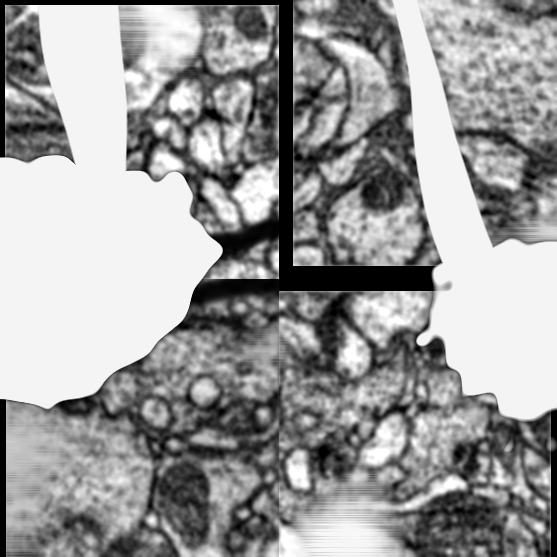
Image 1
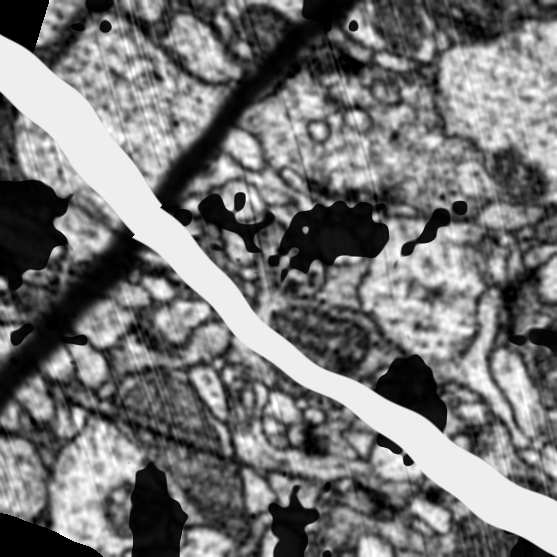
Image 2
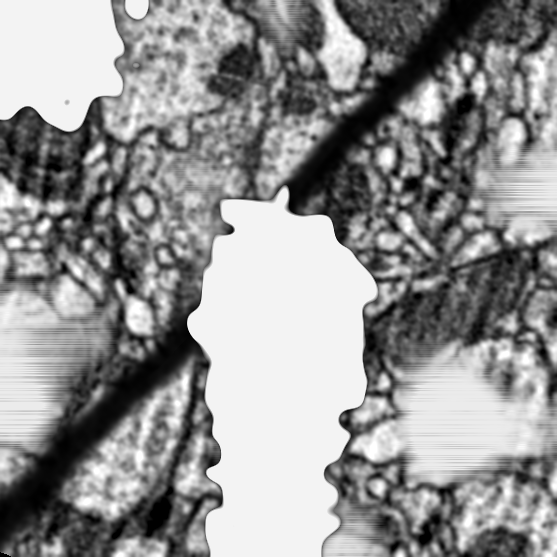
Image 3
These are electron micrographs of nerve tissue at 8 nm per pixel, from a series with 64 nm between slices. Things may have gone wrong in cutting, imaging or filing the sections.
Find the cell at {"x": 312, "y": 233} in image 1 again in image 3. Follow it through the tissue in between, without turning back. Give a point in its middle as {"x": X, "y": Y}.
{"x": 28, "y": 265}

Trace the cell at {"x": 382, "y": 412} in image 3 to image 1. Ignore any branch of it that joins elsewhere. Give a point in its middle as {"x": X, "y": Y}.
{"x": 164, "y": 167}

